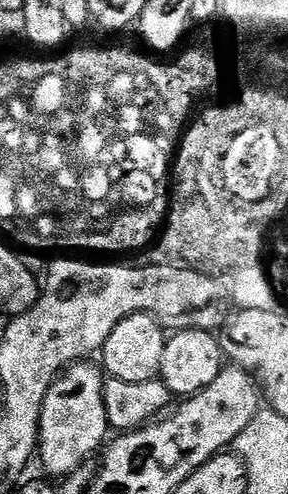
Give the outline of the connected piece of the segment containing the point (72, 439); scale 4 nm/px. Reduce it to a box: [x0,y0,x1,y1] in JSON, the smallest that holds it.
[37,362,109,478]

